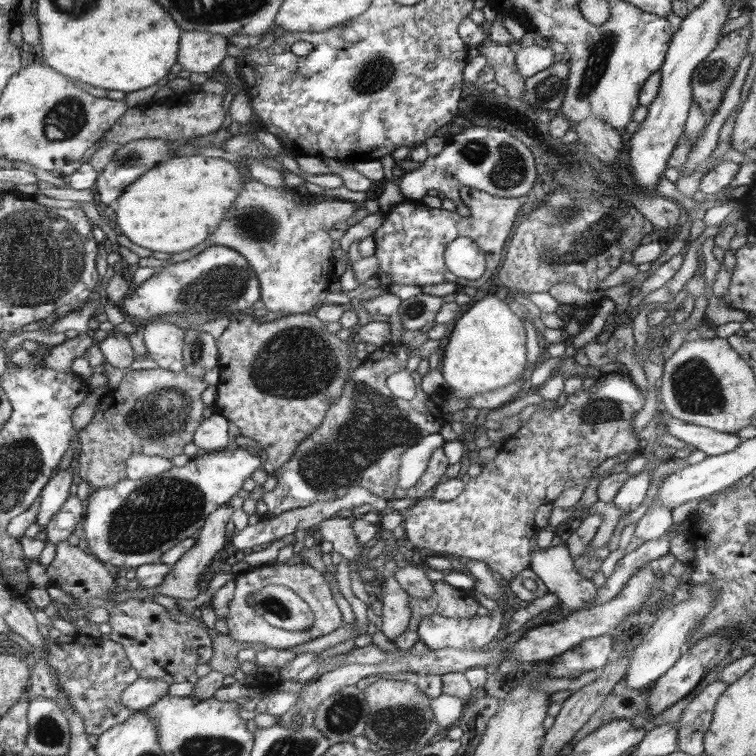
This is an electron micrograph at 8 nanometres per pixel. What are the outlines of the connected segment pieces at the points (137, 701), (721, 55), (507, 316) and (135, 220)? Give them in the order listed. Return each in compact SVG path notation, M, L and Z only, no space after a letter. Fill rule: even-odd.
M138 677L134 683L123 692L123 706L132 711L142 711L169 692L170 684L164 680Z
M749 25L724 35L724 37L720 38L716 48L707 56L707 60L700 62L698 68L692 74L691 90L694 91L695 100L704 115L711 117L719 109L720 103L724 99L725 91L732 83L732 78L734 78L736 69L740 65L740 60L748 52L747 46L750 38L751 28Z
M486 296L460 315L444 348L442 374L446 384L454 388L445 412L467 410L468 397L498 390L520 379L526 371L526 330L511 306L496 296Z
M187 156L170 158L144 173L138 181L127 186L126 192L113 205L120 232L134 244L154 252L176 254L202 244L224 221L224 214L234 206L238 194L244 190L240 165L225 158Z

